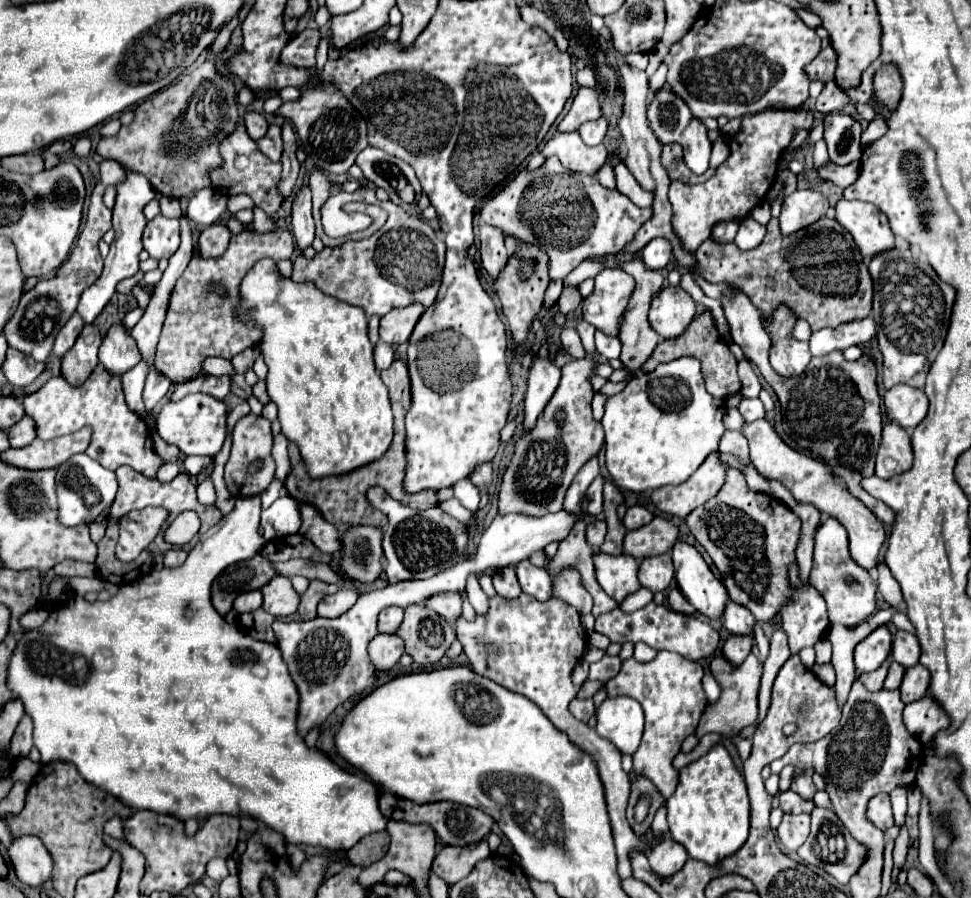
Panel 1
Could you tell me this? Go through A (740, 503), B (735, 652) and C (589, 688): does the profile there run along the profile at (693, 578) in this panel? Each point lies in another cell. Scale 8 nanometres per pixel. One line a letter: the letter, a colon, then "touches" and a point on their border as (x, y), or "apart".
A: touches (726, 588)
B: apart
C: apart

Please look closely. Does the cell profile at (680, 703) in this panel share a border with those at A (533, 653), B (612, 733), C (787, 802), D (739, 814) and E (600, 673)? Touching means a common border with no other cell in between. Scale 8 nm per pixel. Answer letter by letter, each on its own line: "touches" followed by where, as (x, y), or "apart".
A: touches (653, 833)
B: touches (642, 712)
C: apart
D: touches (669, 798)
E: touches (616, 673)

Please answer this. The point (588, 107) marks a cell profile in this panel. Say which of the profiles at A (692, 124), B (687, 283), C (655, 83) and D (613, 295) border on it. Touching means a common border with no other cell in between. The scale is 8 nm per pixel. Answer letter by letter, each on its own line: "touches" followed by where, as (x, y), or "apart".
A: apart
B: apart
C: apart
D: apart

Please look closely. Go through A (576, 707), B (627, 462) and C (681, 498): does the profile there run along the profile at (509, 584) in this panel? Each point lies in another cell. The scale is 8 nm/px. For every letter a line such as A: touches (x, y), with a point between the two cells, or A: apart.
A: apart
B: apart
C: apart

